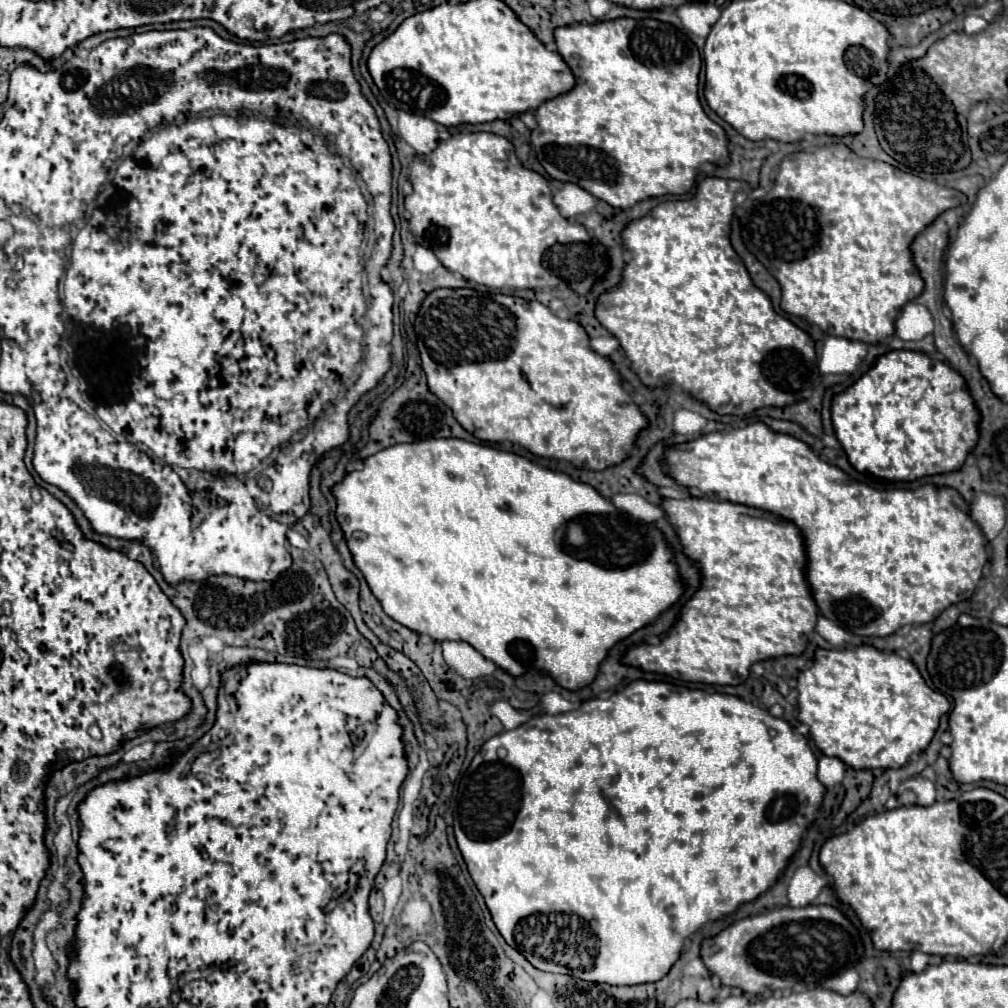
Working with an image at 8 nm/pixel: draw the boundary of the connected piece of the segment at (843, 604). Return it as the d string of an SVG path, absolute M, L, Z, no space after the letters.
M752 423L744 429L734 429L730 433L708 433L702 435L690 443L682 443L676 445L672 449L666 451L666 459L670 463L668 467L668 475L674 477L676 483L684 485L684 487L698 487L706 497L716 499L716 501L732 501L732 503L742 503L742 505L750 505L756 509L764 509L770 511L774 515L780 515L788 521L792 521L794 525L798 525L804 531L806 537L806 555L808 555L808 581L810 587L814 589L814 599L818 603L818 609L824 617L832 619L836 625L848 629L854 635L860 637L888 637L892 633L896 633L900 627L904 625L920 625L920 623L930 623L934 621L944 609L948 609L954 603L966 601L974 595L978 581L982 577L982 569L984 565L990 561L986 545L988 539L984 537L982 529L978 527L978 523L972 519L970 515L970 505L962 499L962 495L952 489L952 487L936 487L936 485L922 485L914 491L910 489L890 489L890 491L878 491L872 489L868 485L862 483L854 483L840 467L836 465L828 465L824 463L804 441L792 437L792 435L784 435L784 433L774 433L770 431L764 423Z

